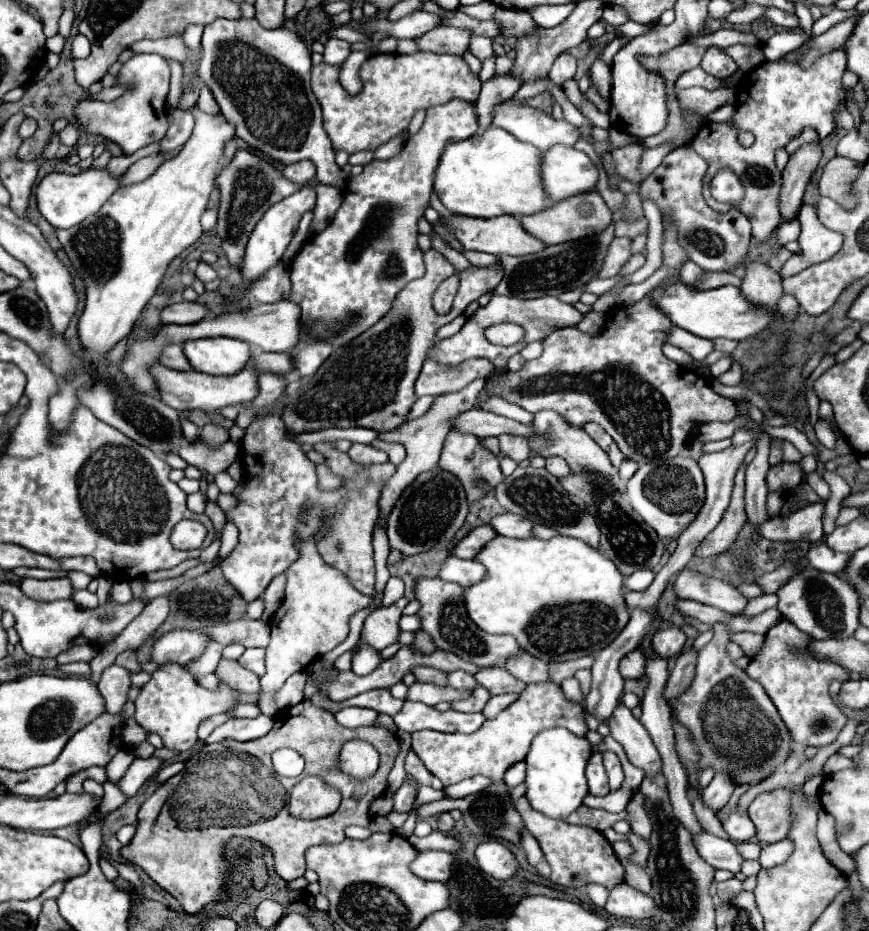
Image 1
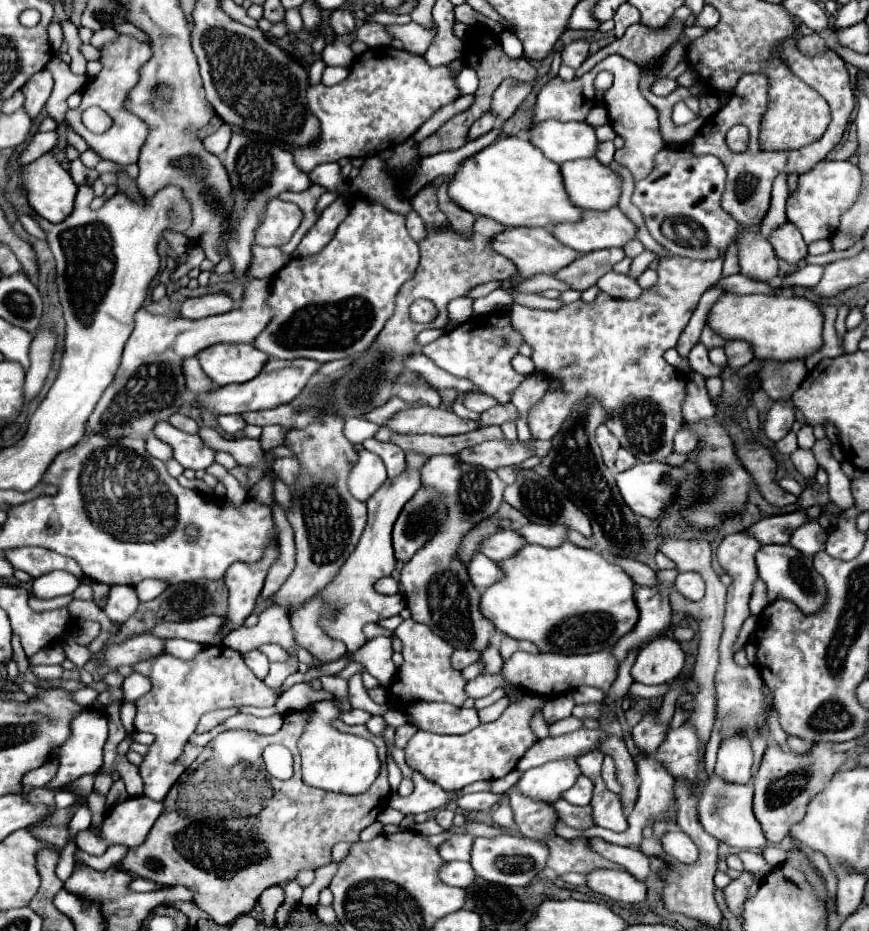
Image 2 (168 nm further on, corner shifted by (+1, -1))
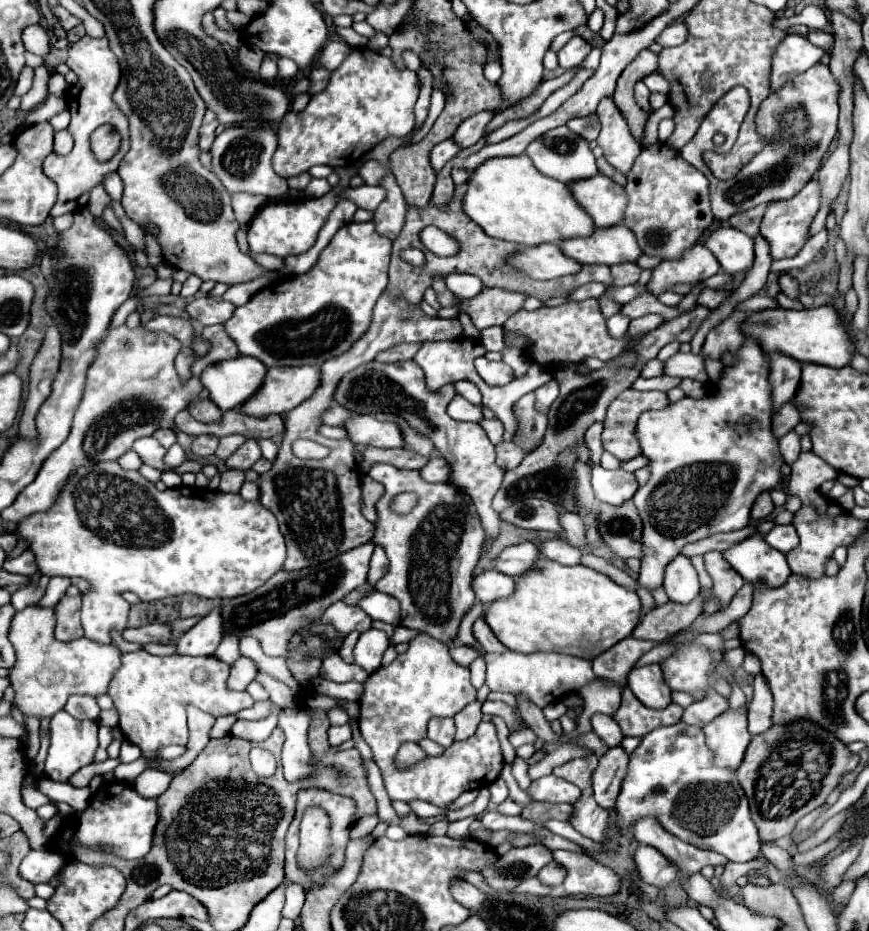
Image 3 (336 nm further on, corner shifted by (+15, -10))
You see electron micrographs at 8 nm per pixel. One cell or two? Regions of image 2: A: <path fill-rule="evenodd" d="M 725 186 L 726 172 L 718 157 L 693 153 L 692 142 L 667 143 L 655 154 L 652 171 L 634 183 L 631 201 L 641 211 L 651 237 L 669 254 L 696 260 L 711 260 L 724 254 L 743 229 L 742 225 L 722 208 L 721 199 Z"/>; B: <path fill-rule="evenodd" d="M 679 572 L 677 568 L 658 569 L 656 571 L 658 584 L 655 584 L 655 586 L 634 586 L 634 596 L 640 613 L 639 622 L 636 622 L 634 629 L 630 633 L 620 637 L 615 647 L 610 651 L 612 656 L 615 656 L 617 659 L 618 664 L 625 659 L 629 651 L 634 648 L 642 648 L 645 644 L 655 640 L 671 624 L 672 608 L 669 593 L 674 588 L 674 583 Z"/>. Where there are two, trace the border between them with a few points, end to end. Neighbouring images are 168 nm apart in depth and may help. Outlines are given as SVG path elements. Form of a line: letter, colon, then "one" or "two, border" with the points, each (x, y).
A: one
B: one

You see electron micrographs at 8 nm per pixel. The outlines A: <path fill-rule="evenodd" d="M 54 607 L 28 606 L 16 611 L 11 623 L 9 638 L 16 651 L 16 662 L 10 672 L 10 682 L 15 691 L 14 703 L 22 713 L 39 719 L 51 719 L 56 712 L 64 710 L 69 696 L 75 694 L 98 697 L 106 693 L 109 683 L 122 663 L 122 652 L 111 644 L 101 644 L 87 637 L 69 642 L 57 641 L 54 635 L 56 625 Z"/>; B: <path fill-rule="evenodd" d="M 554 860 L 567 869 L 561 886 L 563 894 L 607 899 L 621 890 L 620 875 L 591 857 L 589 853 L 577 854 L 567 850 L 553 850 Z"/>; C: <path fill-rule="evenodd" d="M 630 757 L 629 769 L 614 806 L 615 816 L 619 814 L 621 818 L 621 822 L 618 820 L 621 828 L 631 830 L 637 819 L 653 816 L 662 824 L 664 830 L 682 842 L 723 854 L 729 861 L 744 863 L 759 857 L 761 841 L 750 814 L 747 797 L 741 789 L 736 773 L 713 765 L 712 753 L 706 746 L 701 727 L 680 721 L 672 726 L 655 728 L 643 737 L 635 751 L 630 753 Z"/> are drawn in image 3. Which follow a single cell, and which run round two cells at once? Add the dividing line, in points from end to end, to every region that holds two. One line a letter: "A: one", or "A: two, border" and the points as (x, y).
A: one
B: one
C: one

